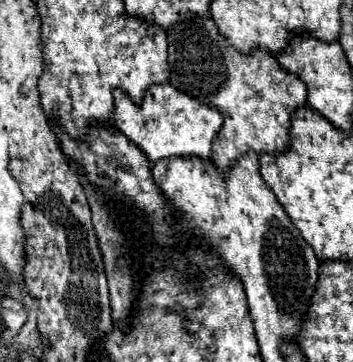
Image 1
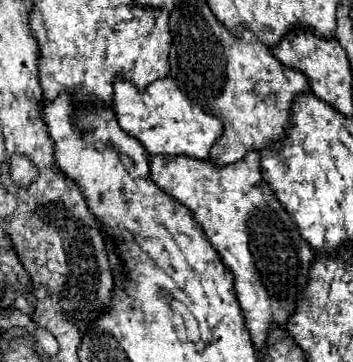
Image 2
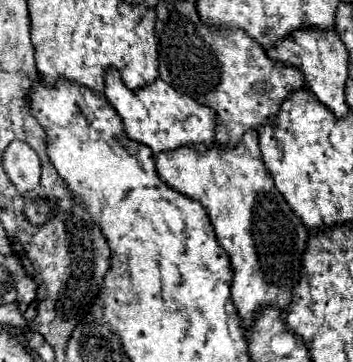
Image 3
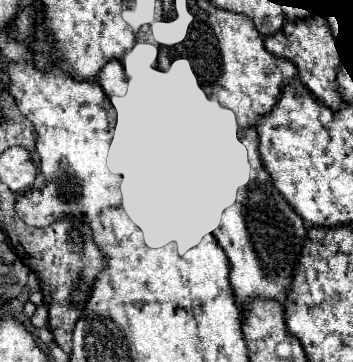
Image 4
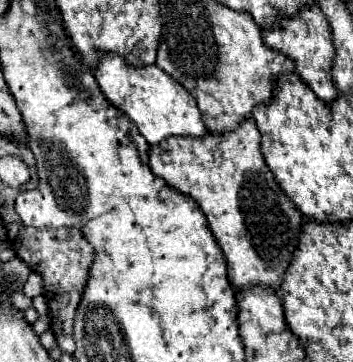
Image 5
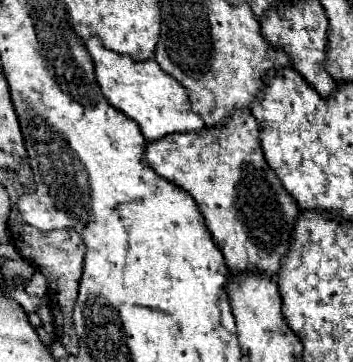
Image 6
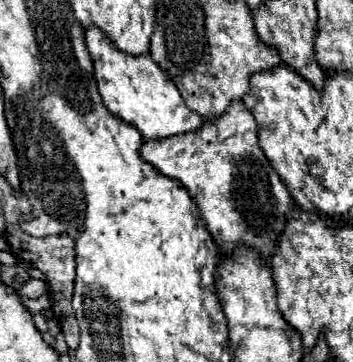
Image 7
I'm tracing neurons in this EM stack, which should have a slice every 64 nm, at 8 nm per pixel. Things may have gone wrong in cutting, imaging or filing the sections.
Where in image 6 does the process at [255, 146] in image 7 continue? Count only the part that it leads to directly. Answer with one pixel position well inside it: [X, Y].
[250, 215]

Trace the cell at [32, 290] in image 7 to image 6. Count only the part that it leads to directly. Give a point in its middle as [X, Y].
[38, 288]

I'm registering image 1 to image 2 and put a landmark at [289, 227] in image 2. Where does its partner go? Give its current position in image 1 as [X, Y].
[293, 227]

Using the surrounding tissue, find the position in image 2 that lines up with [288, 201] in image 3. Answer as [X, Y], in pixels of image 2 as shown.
[290, 207]

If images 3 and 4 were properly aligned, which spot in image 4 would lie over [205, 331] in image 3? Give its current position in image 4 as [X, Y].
[210, 331]

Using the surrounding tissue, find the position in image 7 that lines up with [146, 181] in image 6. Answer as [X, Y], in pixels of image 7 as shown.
[145, 183]

